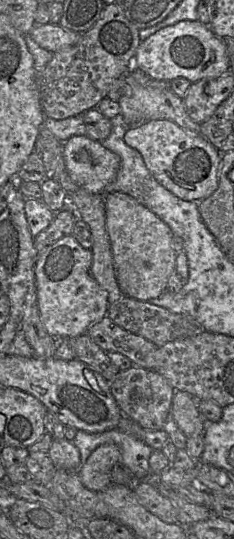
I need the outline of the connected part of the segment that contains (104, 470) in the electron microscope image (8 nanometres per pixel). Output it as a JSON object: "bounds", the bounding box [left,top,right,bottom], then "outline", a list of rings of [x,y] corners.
{"bounds":[78,444,121,491],"outline":[[[102,444],[88,457],[78,469],[82,484],[89,490],[102,491],[111,484],[111,473],[119,463],[121,451],[115,444]]]}

